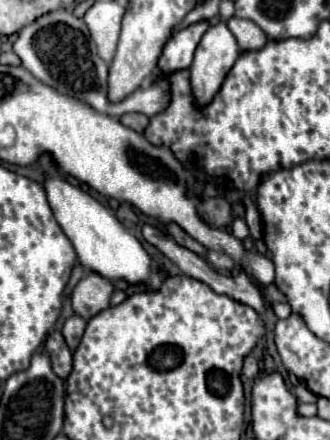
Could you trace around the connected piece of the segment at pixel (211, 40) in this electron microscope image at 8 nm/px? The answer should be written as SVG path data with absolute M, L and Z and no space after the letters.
M224 22L206 30L190 66L190 84L198 106L204 106L214 98L238 56L240 46Z

